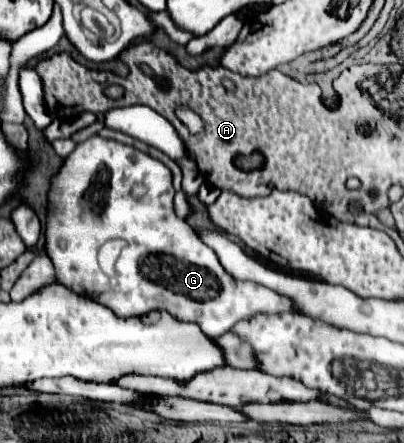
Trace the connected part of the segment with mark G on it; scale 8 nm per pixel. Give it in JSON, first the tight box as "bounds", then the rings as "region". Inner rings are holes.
{"bounds":[44,135,294,337],"region":[[[94,135],[84,143],[78,143],[76,149],[64,159],[60,171],[52,177],[52,185],[48,191],[48,217],[44,231],[44,249],[52,259],[56,269],[56,281],[66,285],[66,289],[76,289],[82,295],[92,297],[94,301],[112,309],[118,317],[140,317],[140,313],[148,313],[154,309],[166,309],[172,317],[180,317],[184,321],[196,323],[206,337],[218,337],[220,333],[228,333],[240,319],[246,319],[254,313],[284,313],[294,311],[292,301],[266,289],[252,281],[236,281],[232,279],[222,265],[218,263],[216,253],[206,247],[196,231],[174,213],[174,187],[170,169],[166,169],[160,161],[146,157],[146,153],[122,145],[112,139],[104,139]],[[132,185],[144,185],[146,195],[134,197]],[[110,239],[124,239],[128,245],[120,253],[116,263],[116,275],[108,277],[98,265],[98,251],[102,243]]]}

